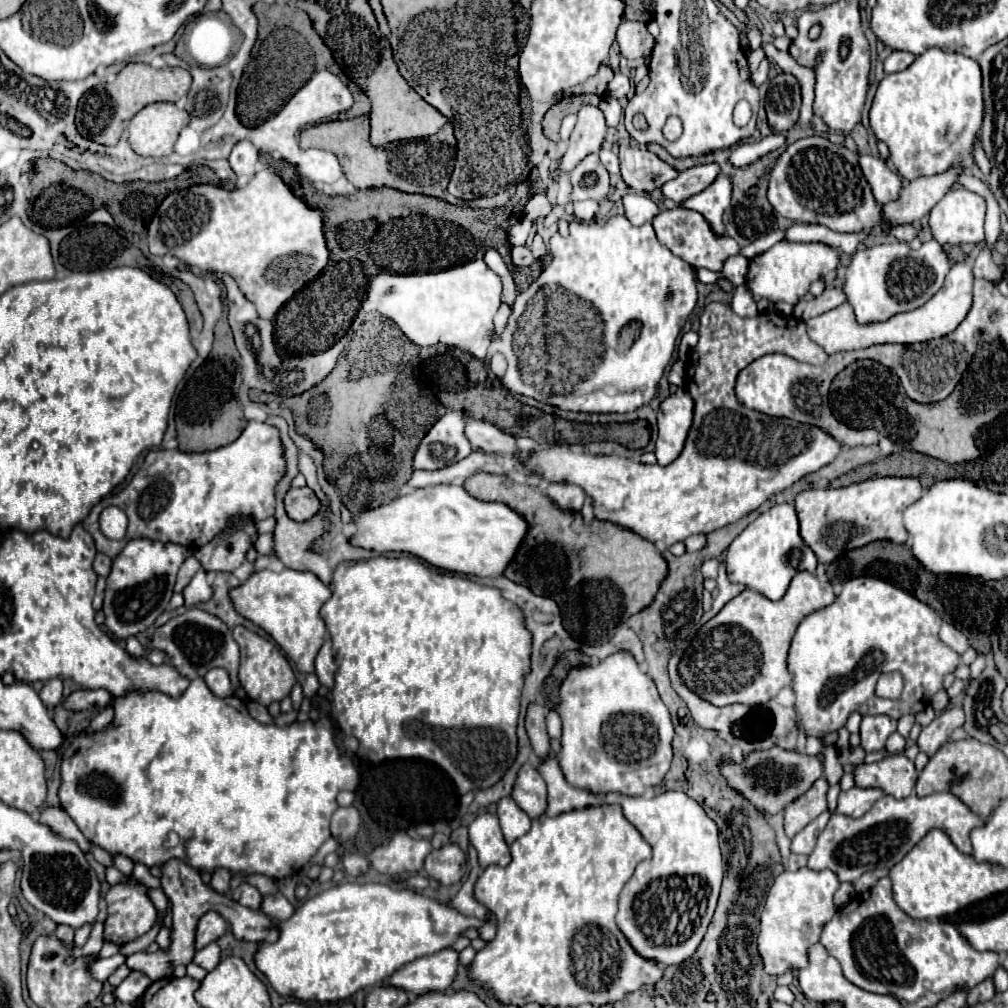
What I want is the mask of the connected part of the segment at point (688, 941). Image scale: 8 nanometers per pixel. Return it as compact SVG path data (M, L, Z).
M666 791L652 799L628 797L618 792L598 796L605 803L614 803L614 801L622 803L626 819L642 833L642 837L650 843L652 853L654 853L650 861L642 861L636 867L632 879L626 883L626 887L620 893L618 915L616 915L618 927L622 929L630 945L634 945L634 949L642 953L642 957L656 959L658 965L676 965L676 963L686 961L698 949L706 933L706 927L714 915L718 893L720 893L720 883L722 883L724 869L726 869L726 863L722 861L722 853L718 847L718 827L704 813L698 801L694 801L682 791Z

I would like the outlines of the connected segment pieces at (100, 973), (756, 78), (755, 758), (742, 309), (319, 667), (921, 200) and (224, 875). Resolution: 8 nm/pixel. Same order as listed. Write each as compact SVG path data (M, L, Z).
M114 955L114 957L108 957L108 959L92 957L92 963L88 965L88 971L94 979L104 983L116 971L116 967L120 967L124 963L124 959L126 959L124 955Z
M762 61L756 71L752 74L751 79L753 83L759 87L769 79L770 63L769 61Z
M778 745L766 751L752 751L744 757L744 763L724 761L720 765L720 773L724 775L728 787L748 799L758 813L776 815L782 813L790 803L808 793L816 779L822 777L824 765L818 755L804 755L798 751L788 751Z
M740 285L734 289L734 295L732 295L732 309L736 315L740 317L754 317L758 315L758 309L756 309L756 301L752 297L752 293L748 291L746 285Z
M326 635L324 643L318 651L318 657L316 657L316 675L322 685L332 689L334 687L334 673L336 673L336 663L334 663L334 653L332 653L332 641Z
M948 169L942 175L918 177L904 185L902 197L890 205L882 205L890 221L920 221L952 187L962 169Z
M214 869L212 871L212 879L210 879L210 887L214 889L214 891L218 891L218 893L224 893L224 895L228 895L228 883L230 883L230 879L232 879L232 875L230 875L230 871L226 871L226 869Z

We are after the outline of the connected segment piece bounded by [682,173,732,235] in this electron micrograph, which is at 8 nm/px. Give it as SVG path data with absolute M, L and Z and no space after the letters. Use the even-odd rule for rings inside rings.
M718 173L712 185L708 185L702 193L686 199L682 207L702 213L710 221L710 227L714 229L714 233L722 235L724 233L722 213L730 205L730 199L732 199L732 181L726 173Z

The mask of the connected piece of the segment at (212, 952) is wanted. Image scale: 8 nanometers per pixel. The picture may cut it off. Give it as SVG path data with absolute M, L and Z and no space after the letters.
M210 943L210 945L206 945L204 949L196 951L196 955L194 955L194 959L192 959L192 963L204 967L206 971L214 969L214 965L218 965L218 961L220 961L220 947L218 947L216 943Z

